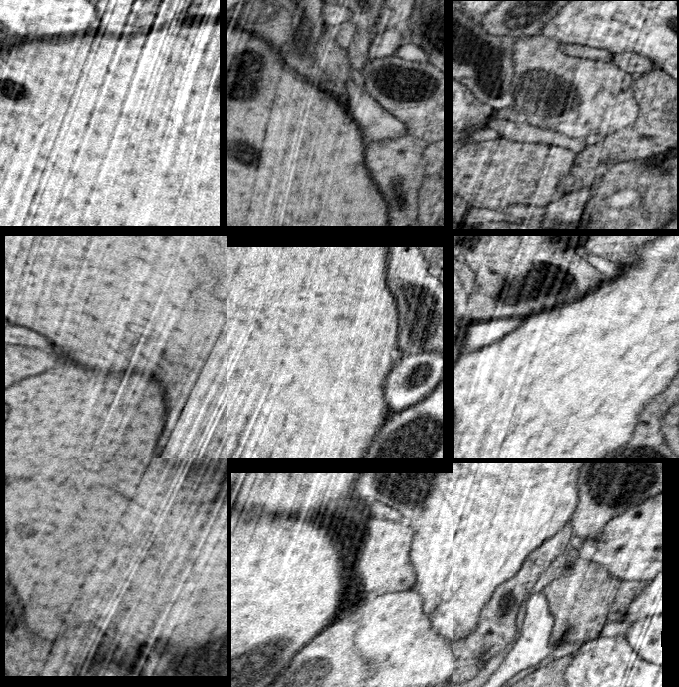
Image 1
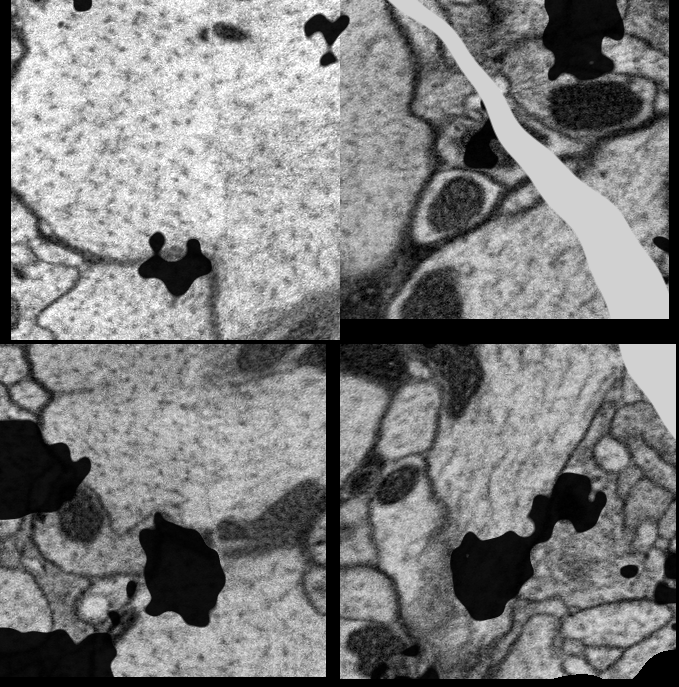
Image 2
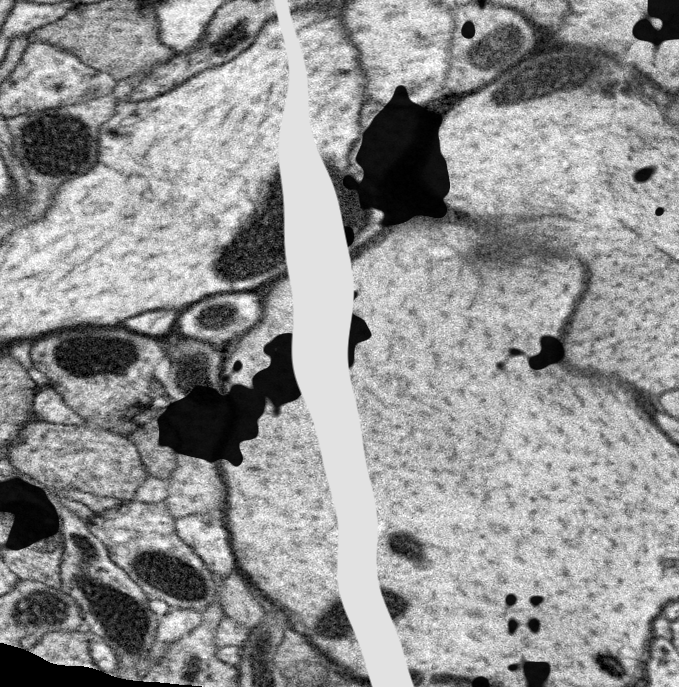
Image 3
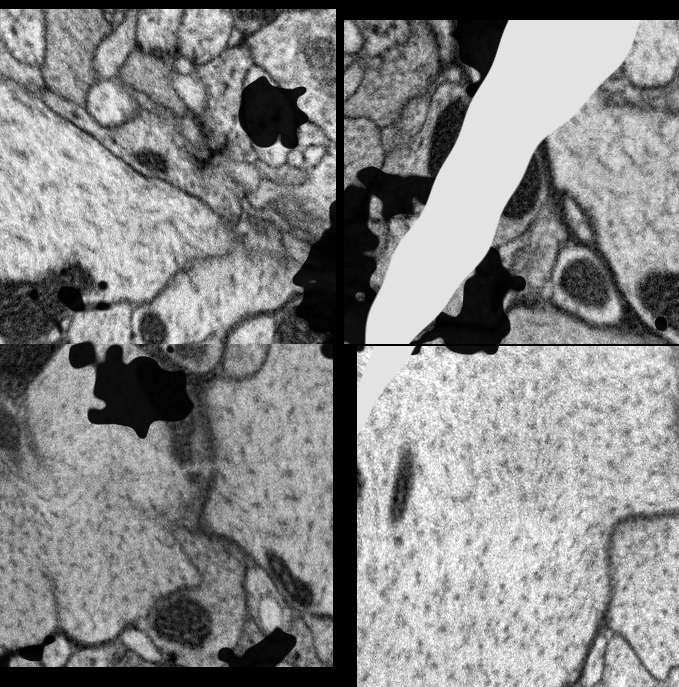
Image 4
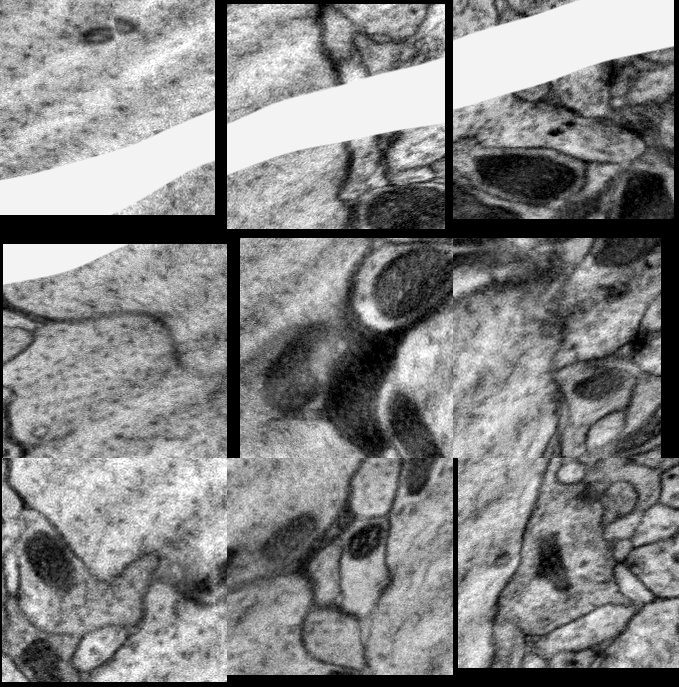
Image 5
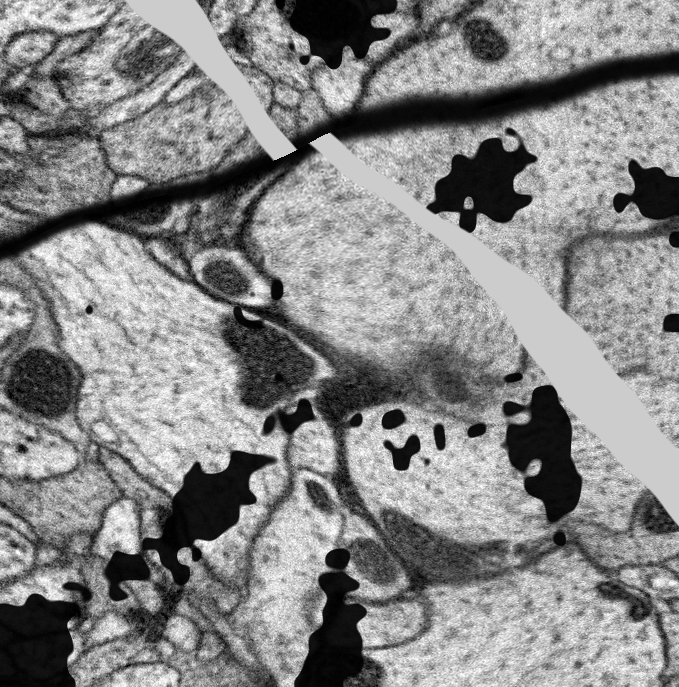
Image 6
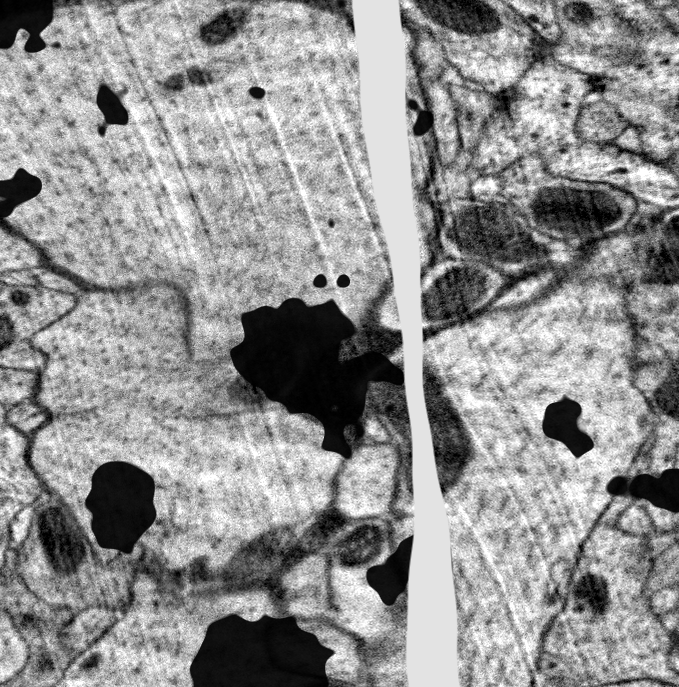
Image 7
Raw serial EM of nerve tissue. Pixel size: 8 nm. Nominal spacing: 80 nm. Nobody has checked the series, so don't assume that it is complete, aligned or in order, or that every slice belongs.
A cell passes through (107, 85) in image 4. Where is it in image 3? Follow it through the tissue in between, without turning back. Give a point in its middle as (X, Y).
(184, 9)

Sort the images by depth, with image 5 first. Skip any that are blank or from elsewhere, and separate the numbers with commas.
5, 7, 2, 4, 6, 3, 1

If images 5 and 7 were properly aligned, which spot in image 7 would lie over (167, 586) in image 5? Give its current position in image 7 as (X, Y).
(150, 570)

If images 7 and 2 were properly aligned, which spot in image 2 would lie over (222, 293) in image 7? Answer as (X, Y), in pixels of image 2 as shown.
(260, 252)

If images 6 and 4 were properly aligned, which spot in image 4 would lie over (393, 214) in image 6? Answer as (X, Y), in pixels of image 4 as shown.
(557, 377)

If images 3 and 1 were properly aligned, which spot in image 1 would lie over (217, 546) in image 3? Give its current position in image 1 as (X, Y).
(364, 122)

